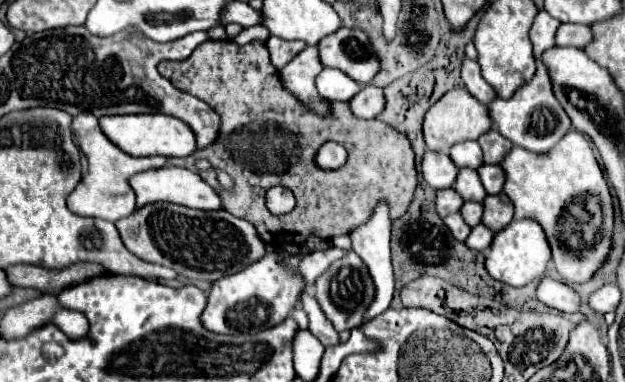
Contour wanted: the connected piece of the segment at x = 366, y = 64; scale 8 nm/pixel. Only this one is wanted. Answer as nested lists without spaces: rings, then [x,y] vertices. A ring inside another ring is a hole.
[[[339,27],[333,35],[321,39],[317,49],[323,67],[341,69],[359,85],[367,85],[379,71],[379,59],[367,35],[359,29]]]

